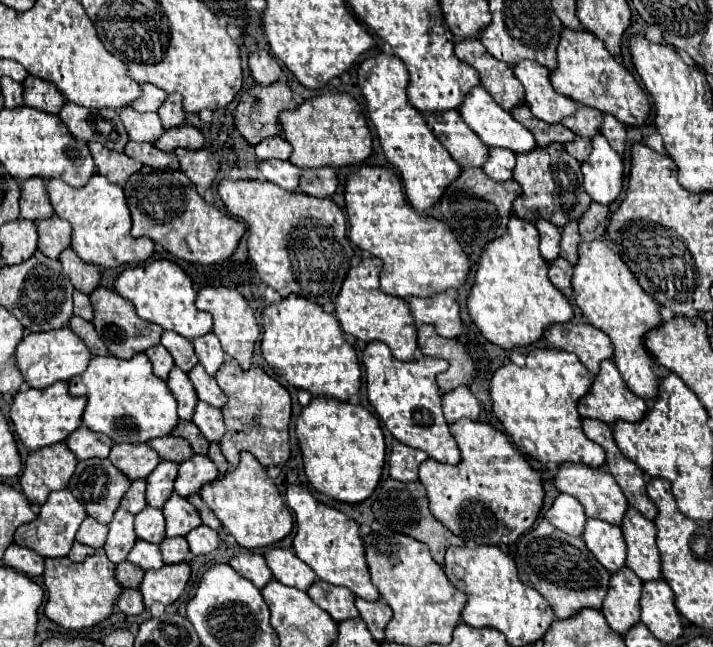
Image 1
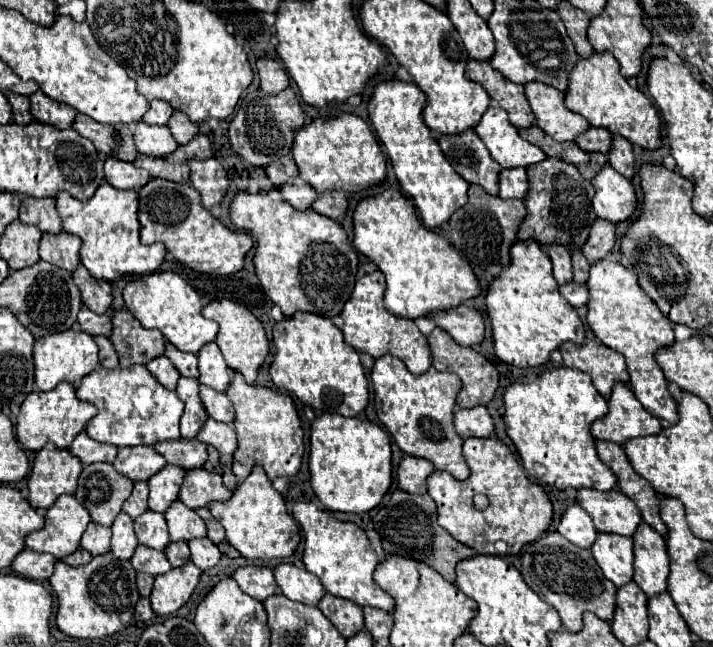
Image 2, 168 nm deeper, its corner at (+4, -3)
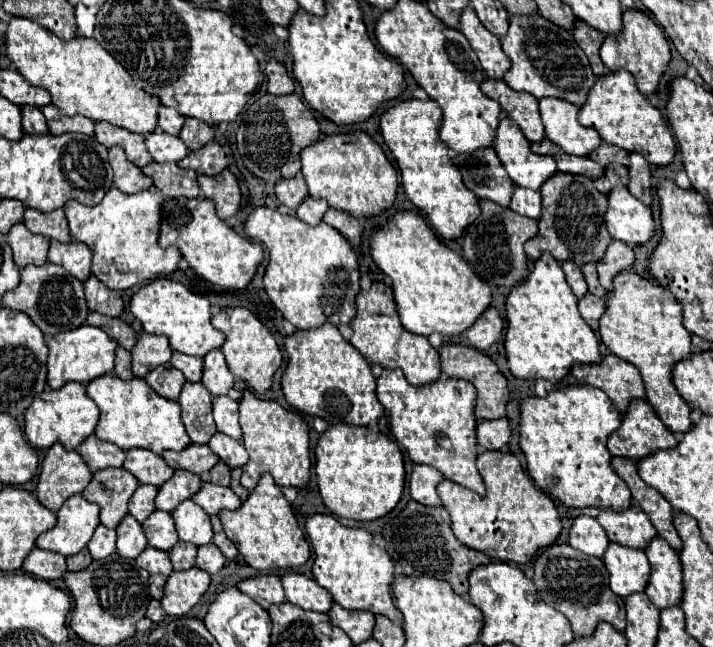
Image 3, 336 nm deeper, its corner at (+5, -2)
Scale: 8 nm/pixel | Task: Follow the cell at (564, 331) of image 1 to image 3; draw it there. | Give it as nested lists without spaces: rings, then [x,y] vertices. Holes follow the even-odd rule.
[[[613,353],[605,355],[599,363],[593,365],[573,365],[571,375],[579,383],[587,383],[605,391],[621,413],[627,409],[631,399],[645,397],[645,387],[639,371]]]

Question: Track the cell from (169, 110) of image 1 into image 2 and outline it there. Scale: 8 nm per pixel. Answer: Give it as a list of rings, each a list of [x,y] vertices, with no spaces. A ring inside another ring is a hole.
[[[178,110],[172,114],[168,128],[170,128],[170,132],[172,132],[172,136],[176,138],[178,144],[188,144],[188,142],[198,134],[198,126],[192,124],[192,122],[188,120],[188,116],[184,116],[184,114],[178,112]]]

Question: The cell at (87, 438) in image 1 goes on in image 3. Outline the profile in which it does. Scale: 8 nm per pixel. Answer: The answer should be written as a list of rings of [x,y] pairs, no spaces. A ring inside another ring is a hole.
[[[95,435],[87,437],[77,447],[77,453],[91,467],[91,471],[105,469],[105,467],[121,467],[123,459],[125,459],[125,451],[121,447],[115,447],[113,443],[103,443],[103,441],[95,439]]]

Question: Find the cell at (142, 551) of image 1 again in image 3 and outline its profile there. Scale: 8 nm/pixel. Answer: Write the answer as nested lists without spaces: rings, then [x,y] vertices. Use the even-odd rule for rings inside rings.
[[[147,547],[137,559],[137,565],[147,569],[149,573],[161,573],[161,575],[169,575],[173,571],[171,567],[171,561],[169,561],[169,555],[161,549],[153,549],[153,547]]]

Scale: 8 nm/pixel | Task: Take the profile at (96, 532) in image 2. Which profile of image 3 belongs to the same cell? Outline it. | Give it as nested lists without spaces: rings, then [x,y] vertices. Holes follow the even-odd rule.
[[[99,525],[89,541],[89,551],[93,559],[105,559],[111,553],[115,553],[115,531]]]

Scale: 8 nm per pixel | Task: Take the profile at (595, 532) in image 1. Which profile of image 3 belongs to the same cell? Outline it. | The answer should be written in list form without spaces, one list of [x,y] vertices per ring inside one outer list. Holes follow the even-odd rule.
[[[609,543],[603,563],[609,571],[611,591],[619,597],[627,597],[635,591],[643,591],[649,579],[649,561],[641,549],[621,547]]]

